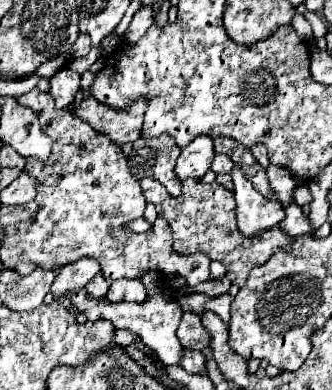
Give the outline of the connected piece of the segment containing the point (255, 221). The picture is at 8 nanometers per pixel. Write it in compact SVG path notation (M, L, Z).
M240 167L232 169L234 177L234 195L236 195L236 215L238 215L238 227L244 235L256 235L262 229L270 229L274 225L280 225L284 219L284 207L280 201L264 199L252 183L242 175Z

